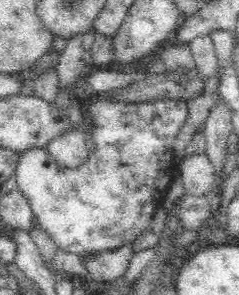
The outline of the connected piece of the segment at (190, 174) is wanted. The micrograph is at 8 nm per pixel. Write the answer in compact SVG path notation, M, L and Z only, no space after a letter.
M192 154L178 164L178 174L184 183L184 194L204 196L214 188L216 169L210 157L204 154Z

